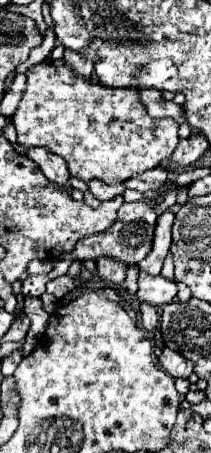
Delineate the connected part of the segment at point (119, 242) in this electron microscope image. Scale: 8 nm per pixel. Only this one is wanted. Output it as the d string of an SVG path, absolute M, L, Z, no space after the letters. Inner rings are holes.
M134 202L134 204L122 204L122 208L118 210L118 220L100 234L94 234L90 238L82 238L78 240L78 244L74 246L72 252L68 252L66 256L60 256L58 262L54 262L54 268L46 274L46 276L28 276L22 282L22 296L42 296L46 292L46 284L58 276L64 274L64 266L74 262L74 260L96 260L100 256L108 256L108 258L116 258L122 260L124 264L132 266L138 264L142 258L146 258L146 254L152 250L152 240L154 240L154 228L156 228L156 212L146 204L146 202Z

